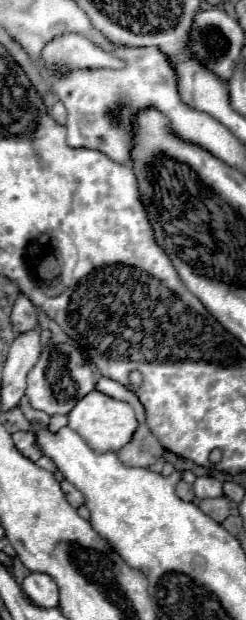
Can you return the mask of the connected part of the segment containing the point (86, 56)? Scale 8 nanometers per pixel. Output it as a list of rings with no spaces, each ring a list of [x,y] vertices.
[[[64,34],[46,44],[42,52],[46,64],[66,68],[122,68],[124,62],[100,50],[94,42],[80,34]]]

